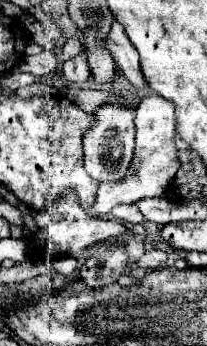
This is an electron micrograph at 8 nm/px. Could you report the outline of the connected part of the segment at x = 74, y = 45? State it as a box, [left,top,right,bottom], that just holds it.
[62,37,84,61]

